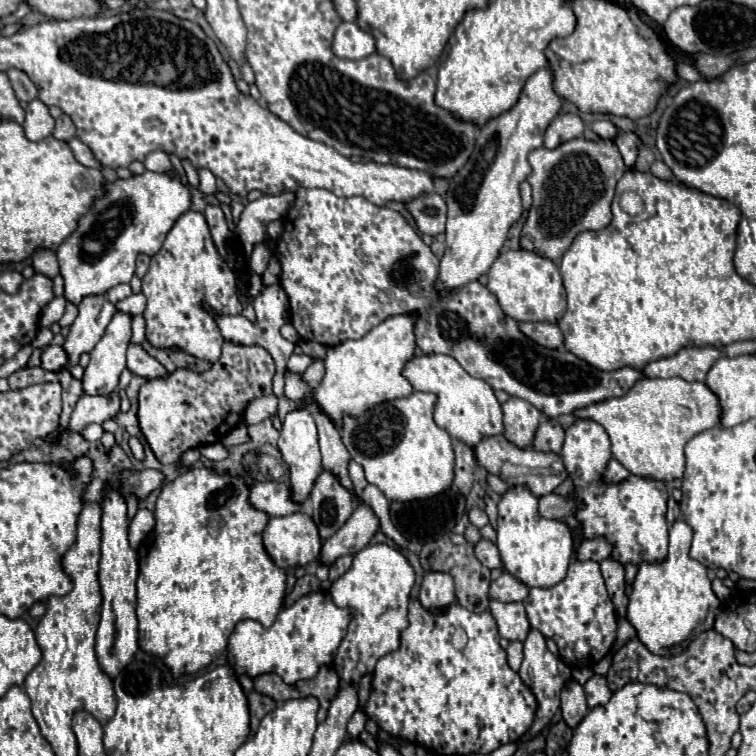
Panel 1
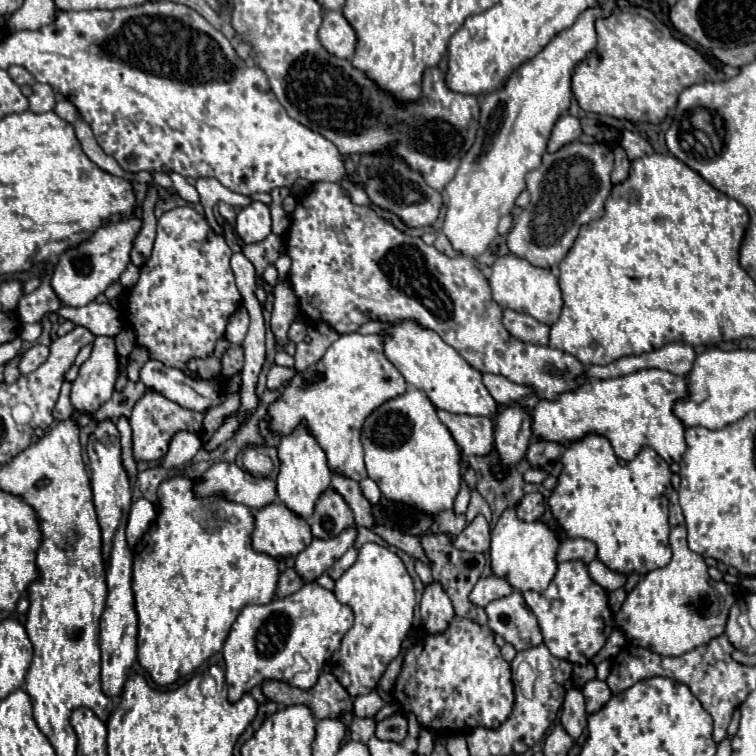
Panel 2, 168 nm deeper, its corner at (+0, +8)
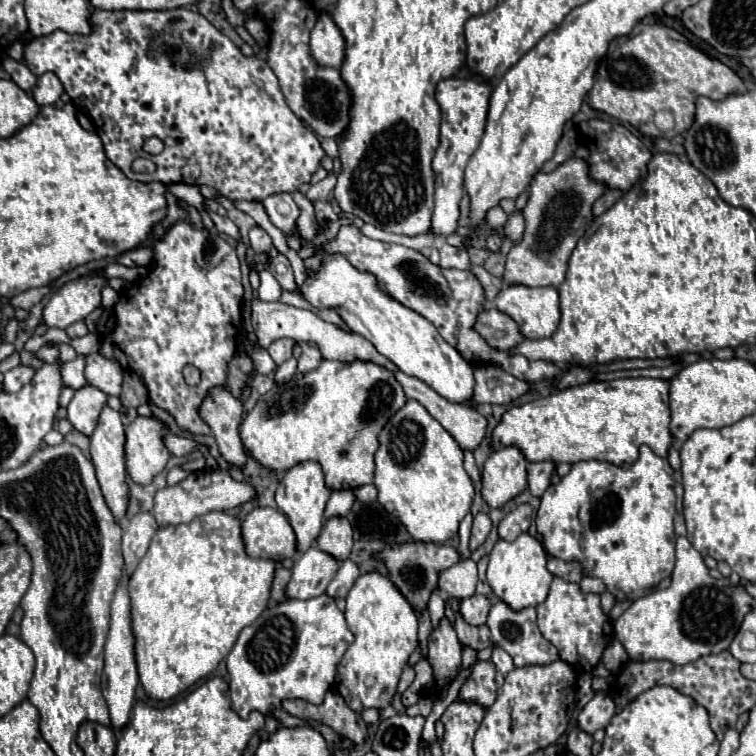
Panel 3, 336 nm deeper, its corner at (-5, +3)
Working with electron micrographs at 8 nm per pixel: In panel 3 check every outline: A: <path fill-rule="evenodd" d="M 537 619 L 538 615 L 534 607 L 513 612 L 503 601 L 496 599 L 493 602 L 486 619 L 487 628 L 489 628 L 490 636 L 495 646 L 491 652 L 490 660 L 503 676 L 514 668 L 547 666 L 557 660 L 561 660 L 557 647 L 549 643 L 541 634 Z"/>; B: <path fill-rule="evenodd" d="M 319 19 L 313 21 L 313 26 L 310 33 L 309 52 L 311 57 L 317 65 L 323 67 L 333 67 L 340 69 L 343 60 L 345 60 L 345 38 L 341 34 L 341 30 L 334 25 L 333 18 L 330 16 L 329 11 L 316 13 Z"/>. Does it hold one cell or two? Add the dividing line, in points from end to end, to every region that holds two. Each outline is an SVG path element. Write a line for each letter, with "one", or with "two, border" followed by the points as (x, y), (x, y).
A: two, border (495, 647), (501, 647), (512, 658), (512, 663), (515, 667)
B: one

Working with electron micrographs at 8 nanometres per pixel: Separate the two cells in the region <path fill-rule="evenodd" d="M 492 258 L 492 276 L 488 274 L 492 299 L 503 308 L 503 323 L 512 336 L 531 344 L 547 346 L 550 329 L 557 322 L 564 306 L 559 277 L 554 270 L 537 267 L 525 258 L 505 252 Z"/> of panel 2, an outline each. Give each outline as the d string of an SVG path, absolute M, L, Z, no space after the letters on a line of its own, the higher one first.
M505 252L506 256L492 258L492 276L488 274L492 299L503 309L515 310L533 316L539 322L552 326L557 322L564 306L563 294L560 290L559 277L554 270L537 267L530 264L525 258Z
M503 309L503 323L512 336L531 344L547 346L550 342L550 325L539 322L533 316Z

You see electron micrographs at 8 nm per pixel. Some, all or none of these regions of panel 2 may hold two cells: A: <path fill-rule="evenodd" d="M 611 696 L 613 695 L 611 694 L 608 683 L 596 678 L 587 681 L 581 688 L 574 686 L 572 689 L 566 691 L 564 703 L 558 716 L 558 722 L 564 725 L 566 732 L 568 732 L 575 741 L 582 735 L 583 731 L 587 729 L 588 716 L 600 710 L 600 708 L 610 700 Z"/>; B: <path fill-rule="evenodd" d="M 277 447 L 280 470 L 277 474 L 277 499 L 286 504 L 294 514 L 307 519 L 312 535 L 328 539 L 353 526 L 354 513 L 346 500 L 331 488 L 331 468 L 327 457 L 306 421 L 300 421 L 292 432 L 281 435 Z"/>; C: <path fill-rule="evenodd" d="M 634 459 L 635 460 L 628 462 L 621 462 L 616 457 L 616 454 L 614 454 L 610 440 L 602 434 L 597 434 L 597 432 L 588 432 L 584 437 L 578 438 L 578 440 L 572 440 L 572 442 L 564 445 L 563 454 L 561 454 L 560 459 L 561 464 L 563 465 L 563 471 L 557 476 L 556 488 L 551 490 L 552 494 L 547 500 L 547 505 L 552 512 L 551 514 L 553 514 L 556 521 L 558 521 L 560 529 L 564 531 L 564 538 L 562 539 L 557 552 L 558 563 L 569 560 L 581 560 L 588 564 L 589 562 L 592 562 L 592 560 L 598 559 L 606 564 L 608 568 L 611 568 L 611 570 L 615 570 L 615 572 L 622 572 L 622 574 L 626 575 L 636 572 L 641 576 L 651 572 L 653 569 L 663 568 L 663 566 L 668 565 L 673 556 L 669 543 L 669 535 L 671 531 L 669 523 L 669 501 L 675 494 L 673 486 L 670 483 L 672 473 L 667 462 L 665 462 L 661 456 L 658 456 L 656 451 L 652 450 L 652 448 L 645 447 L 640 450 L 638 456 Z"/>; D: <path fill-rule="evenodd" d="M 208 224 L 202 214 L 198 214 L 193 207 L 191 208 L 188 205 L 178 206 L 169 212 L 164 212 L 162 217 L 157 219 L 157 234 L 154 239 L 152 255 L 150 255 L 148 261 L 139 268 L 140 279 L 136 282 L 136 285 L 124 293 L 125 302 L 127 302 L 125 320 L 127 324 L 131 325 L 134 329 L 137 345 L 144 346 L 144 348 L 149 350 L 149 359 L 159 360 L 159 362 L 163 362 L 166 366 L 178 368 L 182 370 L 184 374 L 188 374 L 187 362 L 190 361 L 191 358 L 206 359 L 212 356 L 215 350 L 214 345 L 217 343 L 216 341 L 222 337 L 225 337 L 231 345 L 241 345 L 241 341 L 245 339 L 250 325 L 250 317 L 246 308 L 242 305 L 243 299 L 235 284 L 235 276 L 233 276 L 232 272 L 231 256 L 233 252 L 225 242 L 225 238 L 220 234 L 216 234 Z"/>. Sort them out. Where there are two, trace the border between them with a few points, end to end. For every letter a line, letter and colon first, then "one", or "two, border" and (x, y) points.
A: two, border (581, 688), (584, 696), (585, 711), (589, 714)
B: two, border (330, 487), (317, 498), (313, 511), (306, 518)
C: two, border (564, 536), (590, 539), (597, 548), (597, 558)
D: two, border (241, 304), (227, 319), (224, 329), (225, 336)

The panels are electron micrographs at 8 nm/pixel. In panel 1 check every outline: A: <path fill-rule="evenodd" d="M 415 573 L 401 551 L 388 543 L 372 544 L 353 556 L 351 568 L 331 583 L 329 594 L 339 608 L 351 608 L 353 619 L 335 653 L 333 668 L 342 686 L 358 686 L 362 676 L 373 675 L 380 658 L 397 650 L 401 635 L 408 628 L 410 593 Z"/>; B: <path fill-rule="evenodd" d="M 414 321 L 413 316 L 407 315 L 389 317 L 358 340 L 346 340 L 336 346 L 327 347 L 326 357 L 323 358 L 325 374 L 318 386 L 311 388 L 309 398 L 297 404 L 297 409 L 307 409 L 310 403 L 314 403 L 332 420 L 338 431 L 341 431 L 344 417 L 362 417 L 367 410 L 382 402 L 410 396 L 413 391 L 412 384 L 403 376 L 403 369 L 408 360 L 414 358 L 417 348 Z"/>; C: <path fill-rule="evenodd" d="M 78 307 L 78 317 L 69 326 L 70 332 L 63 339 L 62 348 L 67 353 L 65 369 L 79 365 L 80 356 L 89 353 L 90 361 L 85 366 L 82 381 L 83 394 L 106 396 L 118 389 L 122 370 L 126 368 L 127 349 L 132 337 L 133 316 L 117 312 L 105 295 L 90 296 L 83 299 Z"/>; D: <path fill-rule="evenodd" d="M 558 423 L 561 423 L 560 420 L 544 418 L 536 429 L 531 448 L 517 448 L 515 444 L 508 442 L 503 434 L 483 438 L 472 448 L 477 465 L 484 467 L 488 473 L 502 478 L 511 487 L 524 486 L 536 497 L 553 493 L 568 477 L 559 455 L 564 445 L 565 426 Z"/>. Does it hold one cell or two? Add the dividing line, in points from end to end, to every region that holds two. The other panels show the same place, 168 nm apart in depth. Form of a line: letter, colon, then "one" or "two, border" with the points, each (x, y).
A: one
B: one
C: two, border (116, 311), (111, 316), (99, 340), (88, 352)
D: two, border (531, 448), (537, 451), (551, 451), (558, 454)

